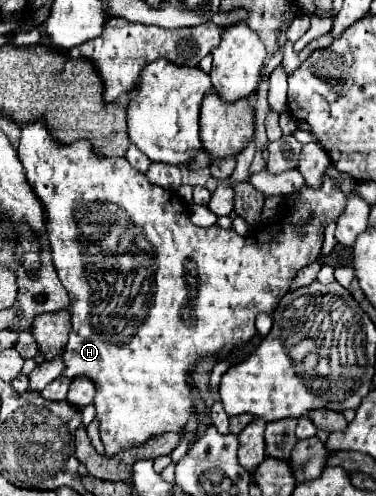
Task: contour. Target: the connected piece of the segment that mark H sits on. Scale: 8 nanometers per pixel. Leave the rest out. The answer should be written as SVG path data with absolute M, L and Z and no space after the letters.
M42 118L20 126L18 154L22 158L22 164L26 166L26 176L30 178L30 184L34 184L34 192L38 194L40 202L46 206L46 232L50 238L50 248L52 248L52 262L54 262L60 282L64 284L64 288L68 290L68 296L70 296L72 332L70 332L70 340L66 344L66 370L62 372L62 376L68 376L68 378L88 376L90 380L94 380L96 398L92 404L96 406L96 418L100 420L100 438L104 442L106 454L110 454L110 456L124 448L140 446L148 438L158 436L162 432L184 432L188 416L194 412L194 398L192 398L188 382L186 382L186 372L192 368L192 364L200 356L218 356L222 350L230 350L232 346L236 346L240 342L248 342L256 334L256 326L254 326L256 316L262 312L272 312L276 308L278 298L288 290L294 274L318 258L326 224L336 222L348 202L348 194L344 194L340 190L340 186L336 184L334 178L324 174L322 184L318 188L306 186L300 192L300 200L294 204L296 208L288 212L290 220L270 224L268 228L258 228L248 236L240 236L240 234L236 234L236 230L224 230L220 226L214 226L214 228L194 226L190 222L186 204L180 200L180 196L176 192L150 184L146 174L138 172L134 166L130 166L130 162L124 156L104 158L104 156L96 154L94 146L88 140L78 140L76 146L56 142Z

